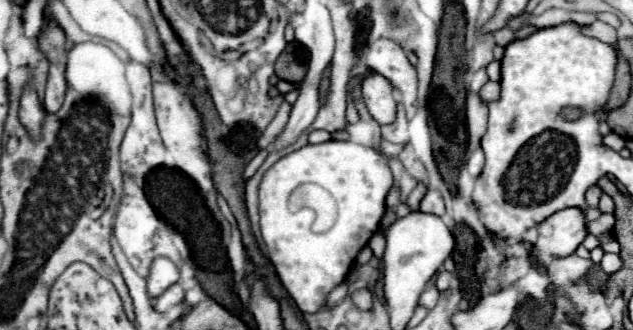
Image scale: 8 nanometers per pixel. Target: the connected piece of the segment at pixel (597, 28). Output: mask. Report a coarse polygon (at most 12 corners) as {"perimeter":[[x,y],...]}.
{"perimeter":[[599,22],[583,26],[581,32],[615,44],[615,28]]}

